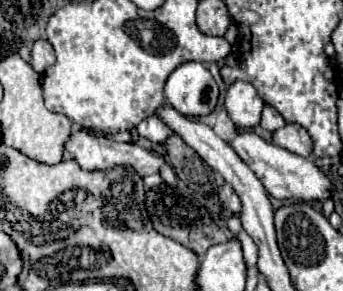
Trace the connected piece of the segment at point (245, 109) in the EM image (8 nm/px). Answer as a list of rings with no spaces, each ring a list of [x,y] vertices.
[[[236,80],[226,92],[226,110],[236,128],[250,130],[260,122],[264,100],[250,82]]]

